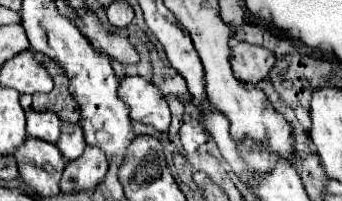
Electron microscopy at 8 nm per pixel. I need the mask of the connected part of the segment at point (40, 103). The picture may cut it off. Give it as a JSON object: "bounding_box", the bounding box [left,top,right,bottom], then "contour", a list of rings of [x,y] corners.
{"bounding_box":[33,62,79,122],"contour":[[[57,62],[45,64],[49,74],[55,80],[55,88],[49,94],[33,94],[33,108],[35,110],[51,110],[65,122],[79,122],[79,106],[71,98],[67,90],[67,74]]]}

